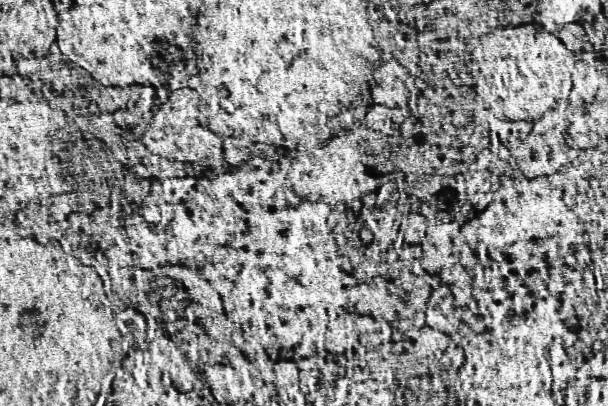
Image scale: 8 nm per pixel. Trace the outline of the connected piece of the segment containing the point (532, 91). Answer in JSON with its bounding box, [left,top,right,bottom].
[472,23,572,129]

